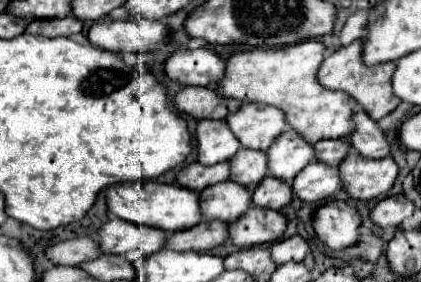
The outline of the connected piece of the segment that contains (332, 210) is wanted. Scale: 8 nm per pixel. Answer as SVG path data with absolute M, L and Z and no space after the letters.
M333 200L319 206L313 218L315 234L331 250L353 246L359 238L359 232L357 232L359 226L361 226L361 218L357 210L343 200Z

